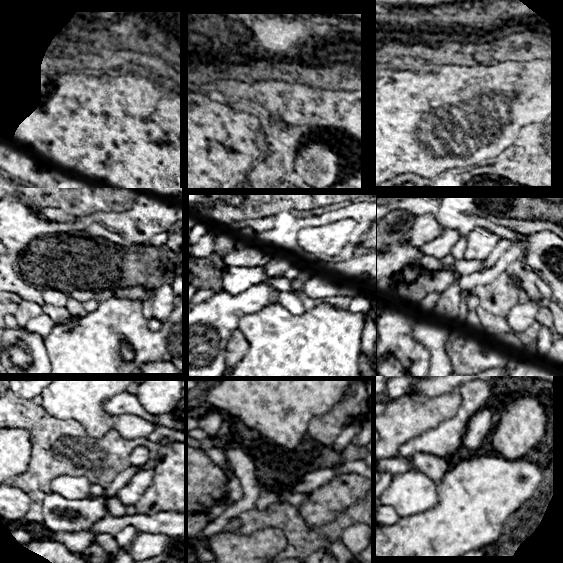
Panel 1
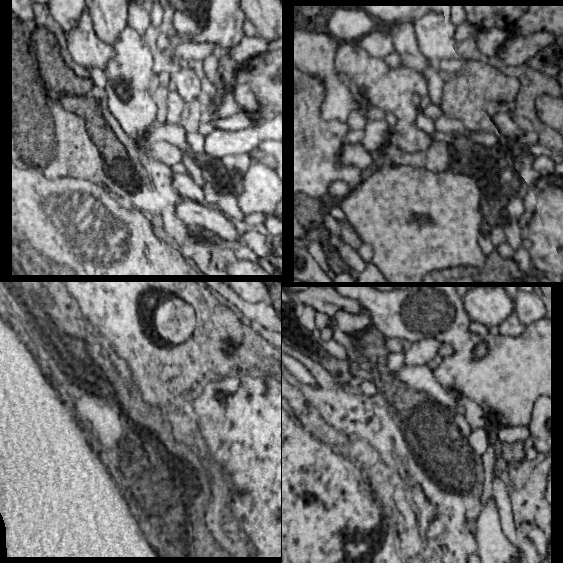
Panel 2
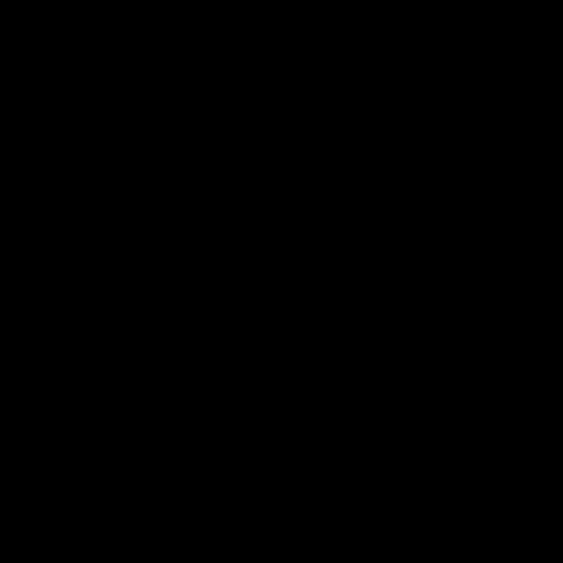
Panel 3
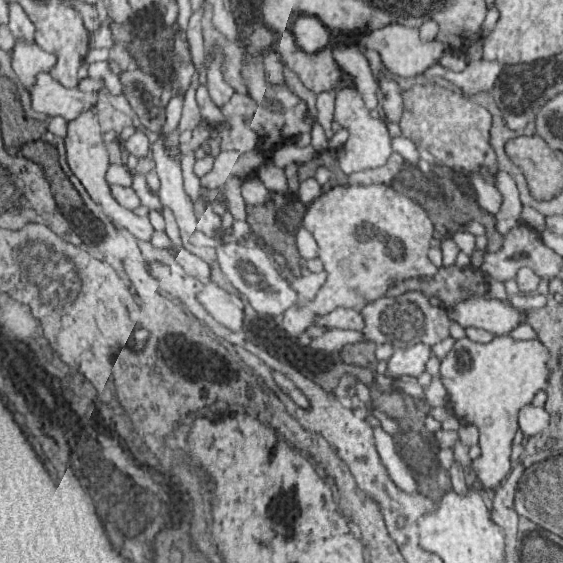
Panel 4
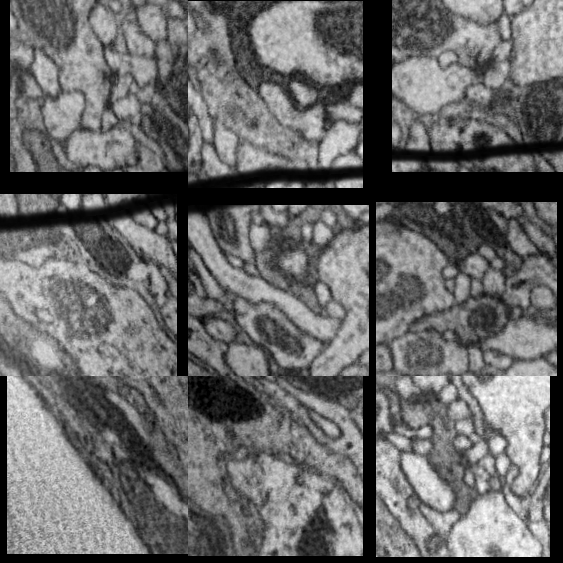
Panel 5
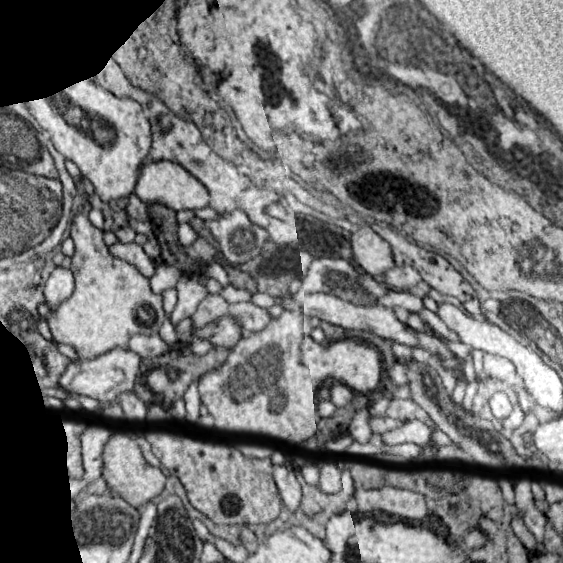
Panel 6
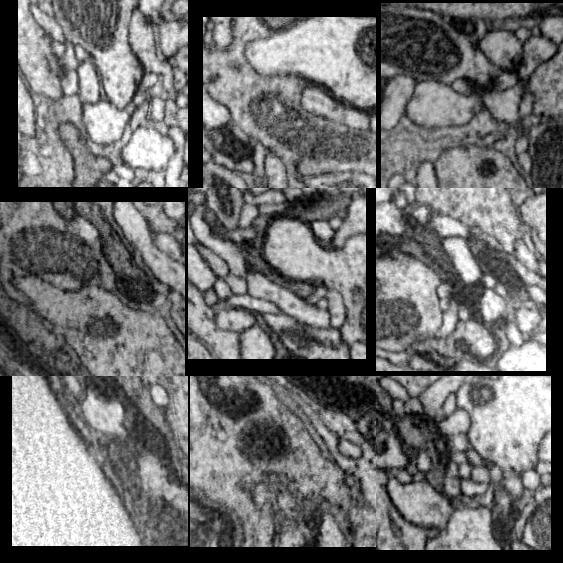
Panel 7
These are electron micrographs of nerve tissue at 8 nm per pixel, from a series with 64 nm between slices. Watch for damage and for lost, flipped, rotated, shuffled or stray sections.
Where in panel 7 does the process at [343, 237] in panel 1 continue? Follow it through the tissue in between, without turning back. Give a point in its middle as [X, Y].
[258, 351]

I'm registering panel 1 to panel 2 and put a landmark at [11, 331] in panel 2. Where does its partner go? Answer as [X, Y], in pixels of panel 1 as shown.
[416, 8]

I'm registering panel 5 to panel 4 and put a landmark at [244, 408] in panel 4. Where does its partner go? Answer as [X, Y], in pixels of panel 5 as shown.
[268, 441]

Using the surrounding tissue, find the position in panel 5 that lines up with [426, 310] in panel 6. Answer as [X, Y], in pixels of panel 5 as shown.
[212, 297]

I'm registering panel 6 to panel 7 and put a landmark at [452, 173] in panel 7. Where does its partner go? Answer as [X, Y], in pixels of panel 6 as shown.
[261, 491]

